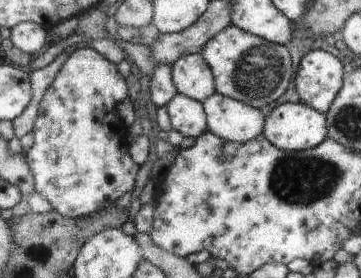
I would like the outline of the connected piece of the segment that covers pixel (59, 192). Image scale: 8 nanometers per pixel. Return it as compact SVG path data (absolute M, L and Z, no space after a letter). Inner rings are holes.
M90 47L77 48L70 53L44 93L32 129L34 142L25 157L34 177L35 191L63 217L79 219L94 215L112 207L120 196L134 189L140 166L128 152L129 127L117 111L118 103L126 100L127 95L125 78L117 66Z

